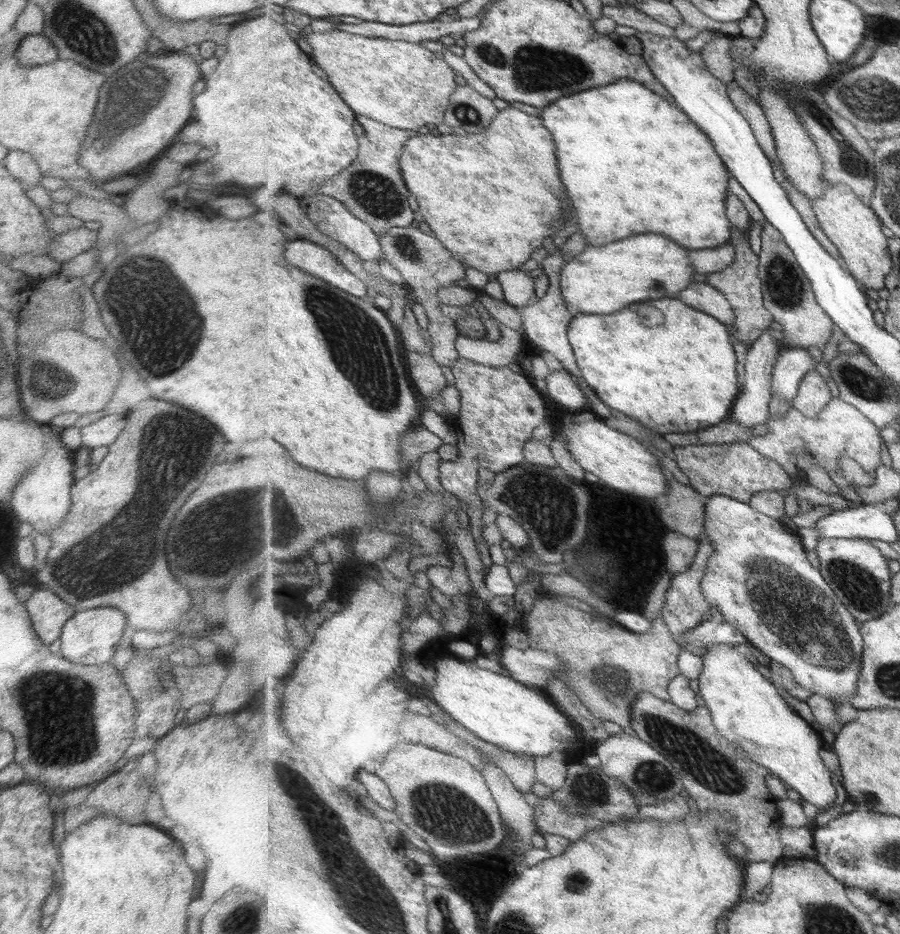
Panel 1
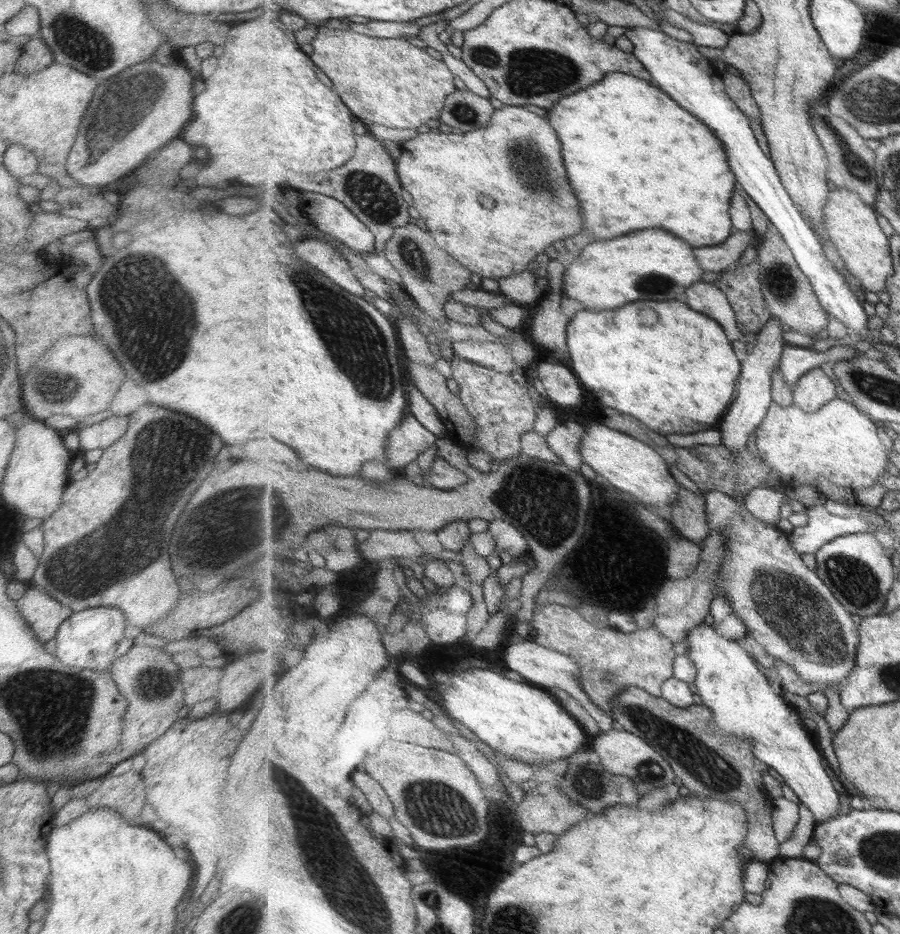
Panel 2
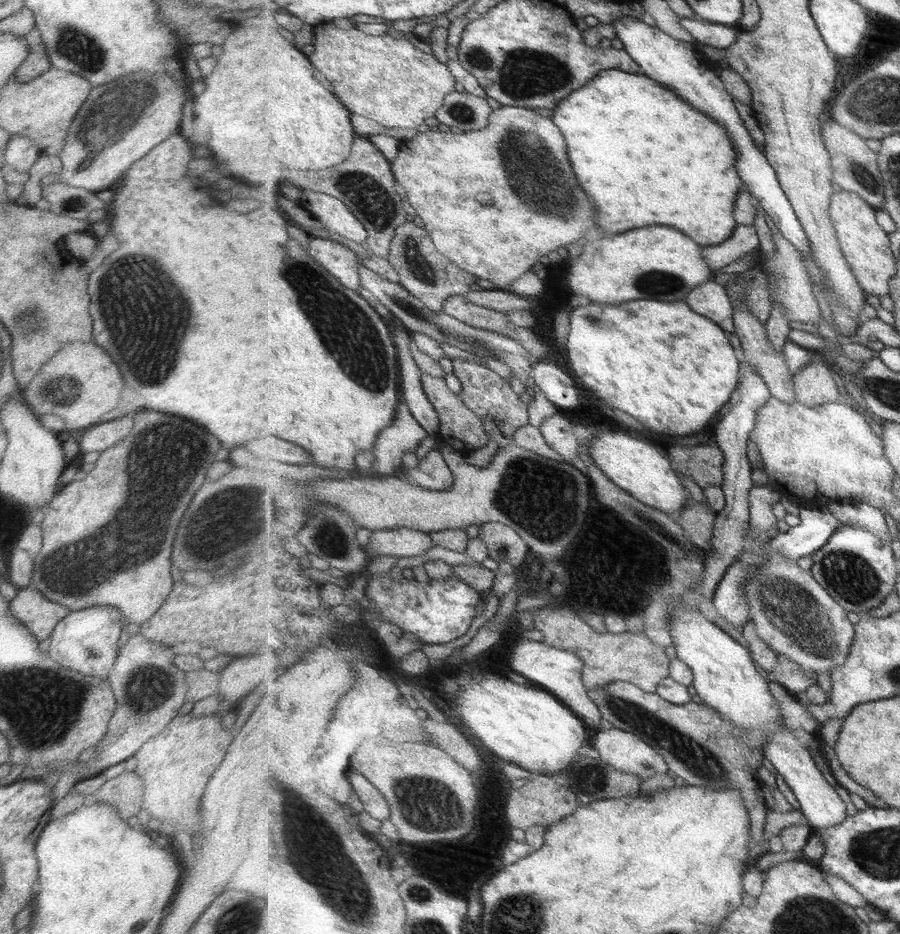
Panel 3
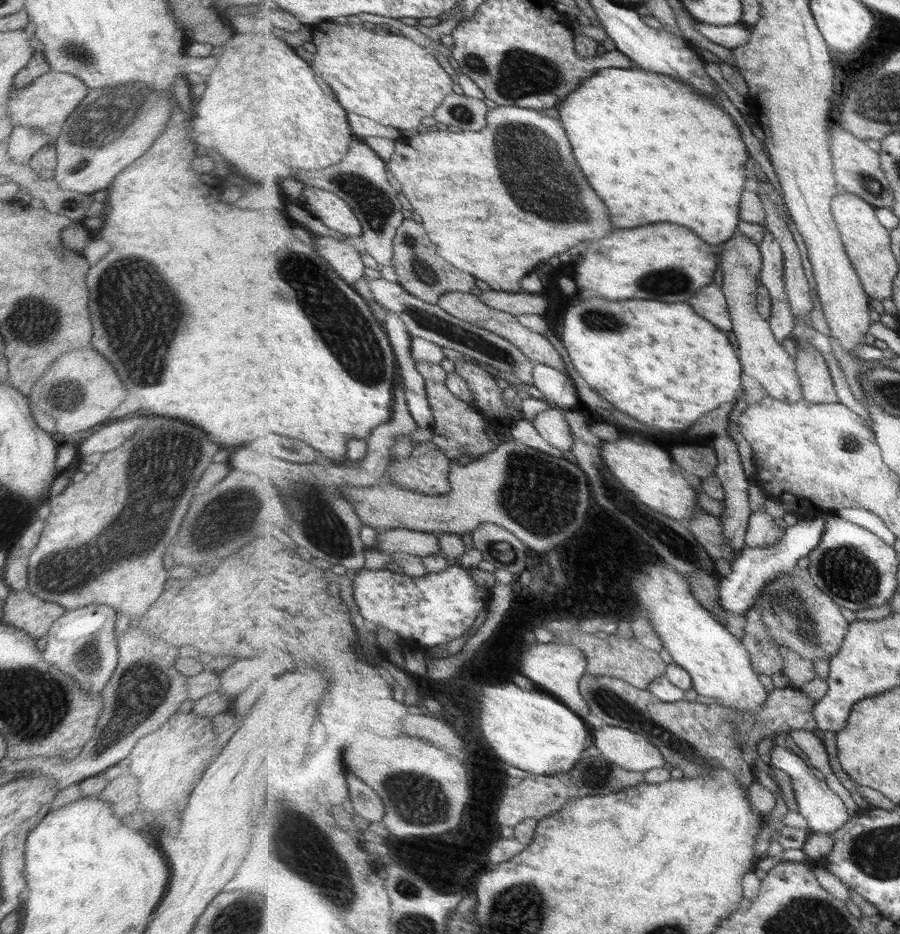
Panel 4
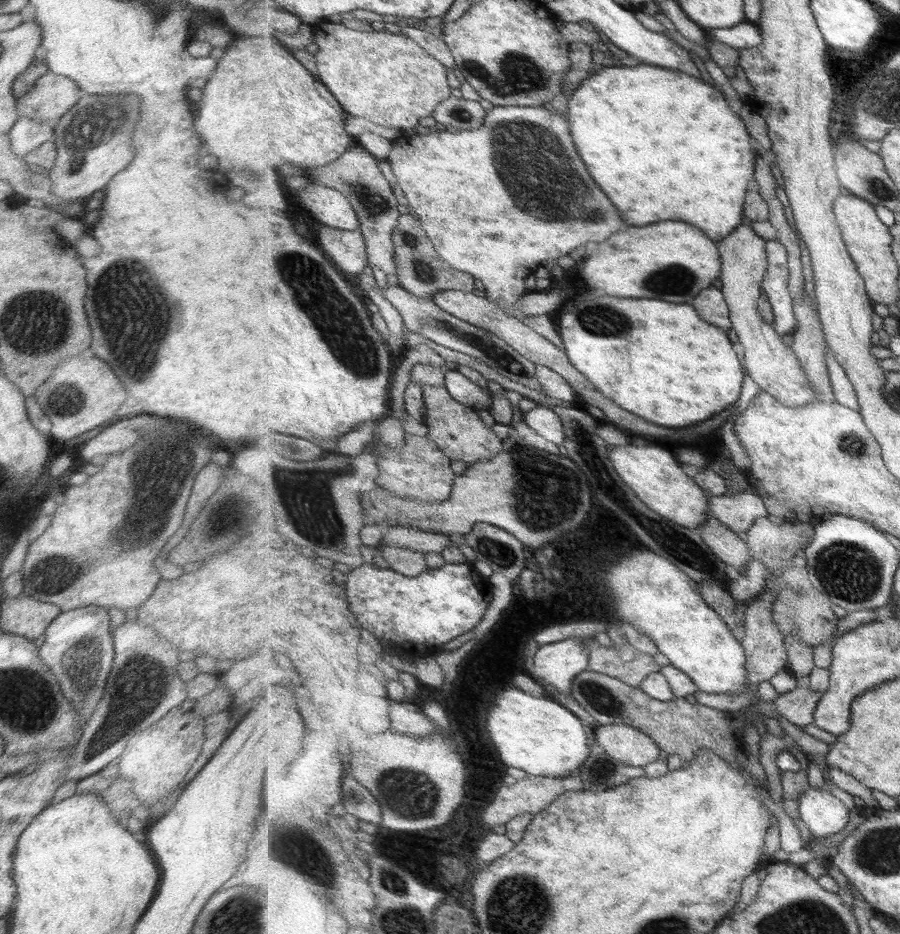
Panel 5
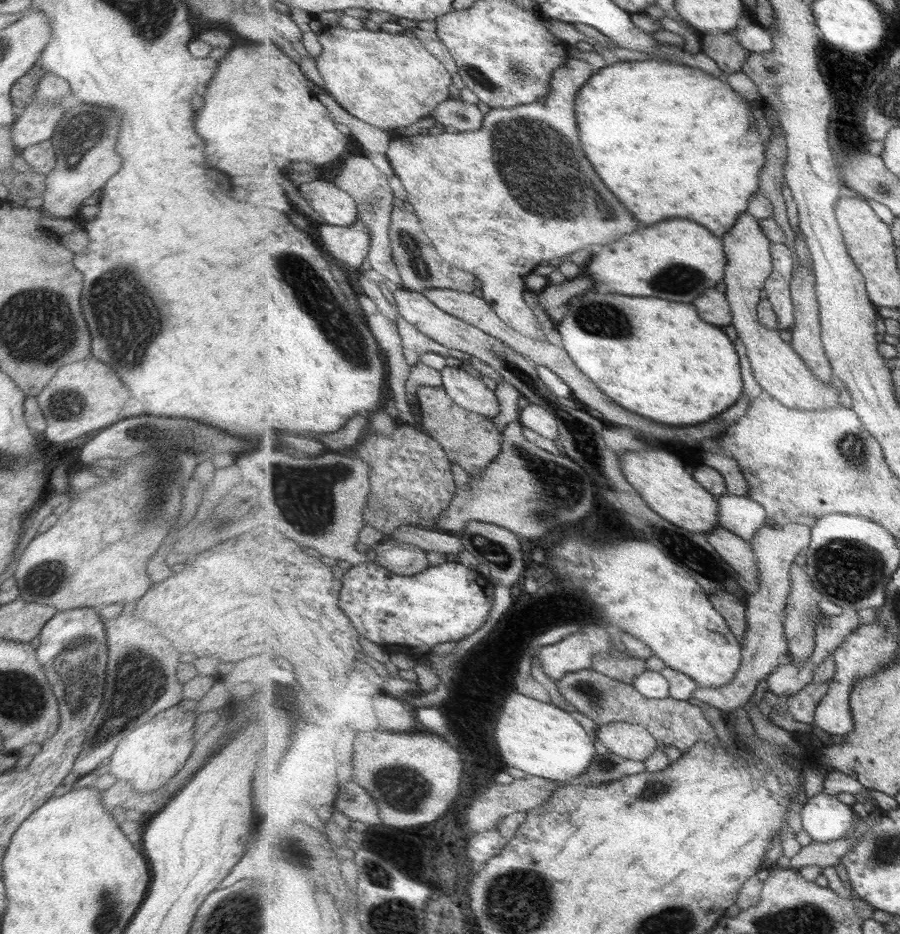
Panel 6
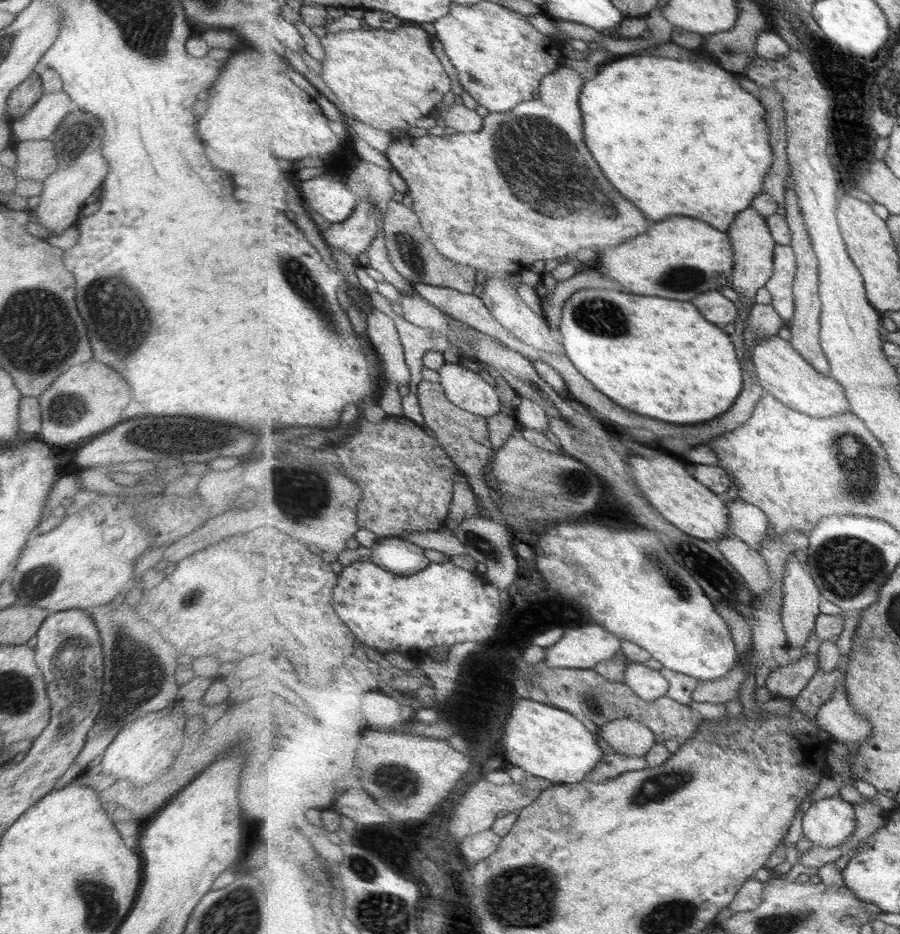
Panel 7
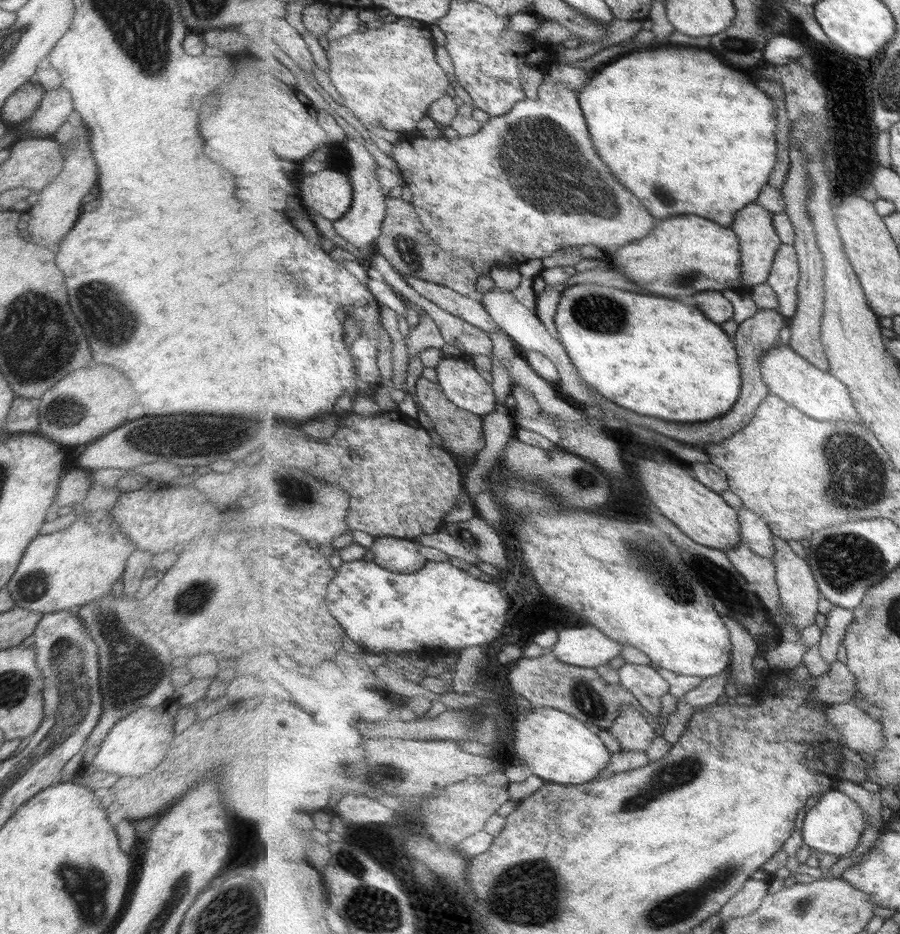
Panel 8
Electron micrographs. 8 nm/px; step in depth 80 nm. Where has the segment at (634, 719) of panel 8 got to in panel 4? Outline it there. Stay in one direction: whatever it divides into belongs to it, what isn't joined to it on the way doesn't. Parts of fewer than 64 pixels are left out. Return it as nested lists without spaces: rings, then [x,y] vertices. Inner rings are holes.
[[[603,725],[592,730],[593,745],[625,770],[644,772],[667,766],[663,753],[645,736],[632,730]]]

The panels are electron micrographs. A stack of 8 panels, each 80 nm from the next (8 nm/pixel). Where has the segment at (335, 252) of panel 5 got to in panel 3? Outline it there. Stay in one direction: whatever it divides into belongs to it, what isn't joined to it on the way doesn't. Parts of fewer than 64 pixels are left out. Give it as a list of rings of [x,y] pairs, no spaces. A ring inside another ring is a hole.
[[[307,238],[308,251],[315,257],[341,284],[359,292],[362,288],[362,278],[357,254],[347,246],[327,238]]]

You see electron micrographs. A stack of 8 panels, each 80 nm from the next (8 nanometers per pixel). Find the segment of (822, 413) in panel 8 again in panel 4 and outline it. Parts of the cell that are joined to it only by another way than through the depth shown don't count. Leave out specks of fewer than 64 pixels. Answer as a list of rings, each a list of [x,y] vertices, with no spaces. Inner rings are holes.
[[[736,234],[732,240],[721,243],[720,268],[722,269],[722,288],[737,336],[744,372],[755,378],[777,400],[787,404],[795,404],[804,400],[802,378],[798,373],[798,366],[794,356],[786,346],[774,335],[771,323],[763,317],[757,308],[757,295],[761,285],[764,265],[762,246],[747,236]]]

